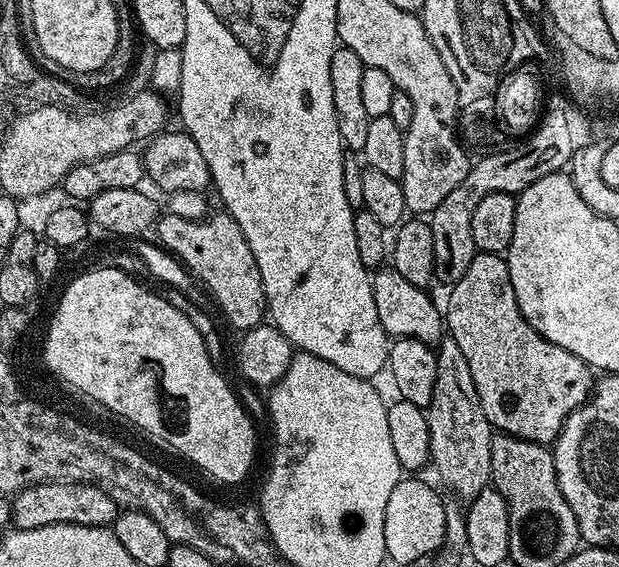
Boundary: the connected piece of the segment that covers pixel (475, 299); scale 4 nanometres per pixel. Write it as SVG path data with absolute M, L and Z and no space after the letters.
M474 254L471 265L467 265L467 273L452 284L450 291L453 292L449 295L449 304L444 304L443 319L448 334L459 343L470 362L472 380L487 421L502 435L552 444L569 414L584 405L591 394L595 375L589 364L575 357L575 353L547 341L521 316L519 301L515 301L515 289L511 285L509 265L501 255Z

